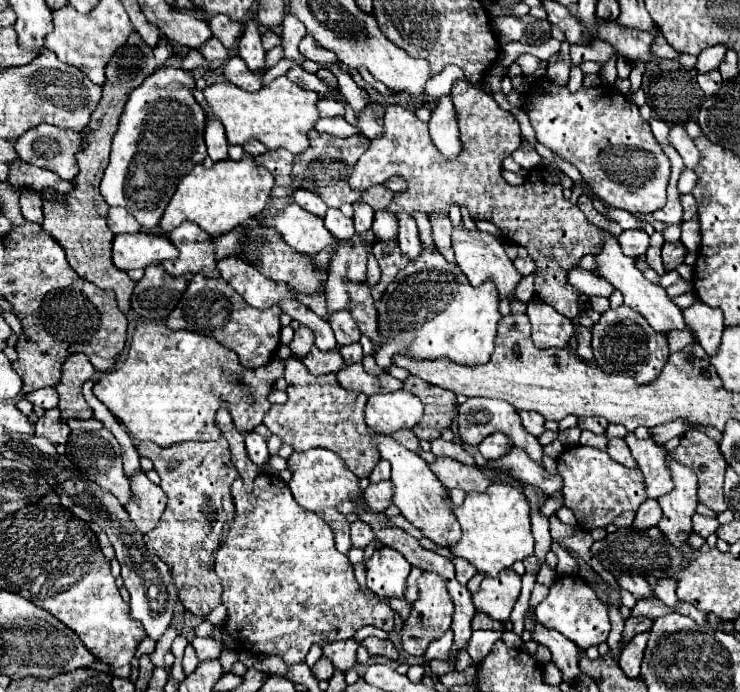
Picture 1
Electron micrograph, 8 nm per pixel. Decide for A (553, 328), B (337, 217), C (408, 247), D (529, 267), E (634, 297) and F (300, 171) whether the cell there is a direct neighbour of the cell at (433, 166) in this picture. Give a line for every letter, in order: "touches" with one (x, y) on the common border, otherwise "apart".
A: touches (552, 307)
B: apart
C: touches (404, 211)
D: touches (533, 261)
E: touches (599, 243)
F: touches (358, 158)

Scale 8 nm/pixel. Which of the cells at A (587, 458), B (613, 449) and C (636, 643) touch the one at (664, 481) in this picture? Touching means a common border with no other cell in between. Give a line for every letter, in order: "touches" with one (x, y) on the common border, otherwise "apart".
A: touches (644, 481)
B: touches (631, 452)
C: apart

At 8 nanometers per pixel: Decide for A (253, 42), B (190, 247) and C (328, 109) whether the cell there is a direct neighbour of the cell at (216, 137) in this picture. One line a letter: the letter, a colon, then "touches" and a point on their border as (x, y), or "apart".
A: apart
B: apart
C: apart

